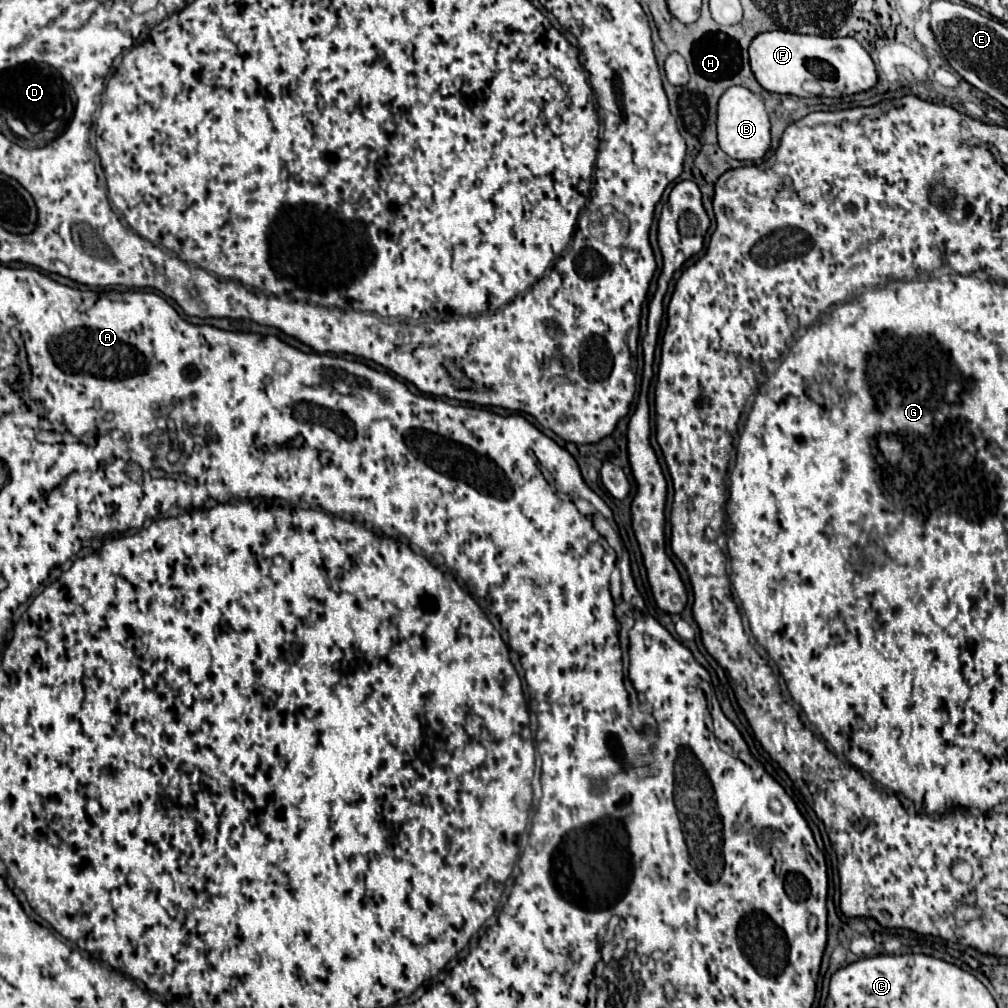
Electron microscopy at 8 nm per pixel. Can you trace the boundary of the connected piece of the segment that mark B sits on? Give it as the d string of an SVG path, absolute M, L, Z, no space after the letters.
M732 86L718 102L718 144L734 160L760 160L770 148L770 122L764 102L742 86Z

